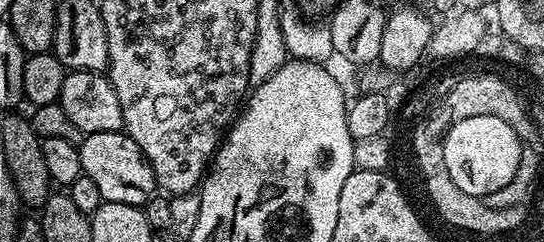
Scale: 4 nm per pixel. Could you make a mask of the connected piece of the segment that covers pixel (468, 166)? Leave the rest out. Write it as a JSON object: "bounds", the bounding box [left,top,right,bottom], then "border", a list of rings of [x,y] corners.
{"bounds":[443,114,522,199],"border":[[[491,114],[459,119],[445,135],[443,159],[447,163],[447,171],[451,171],[455,187],[482,199],[511,182],[519,169],[522,154],[522,140],[503,119]]]}

